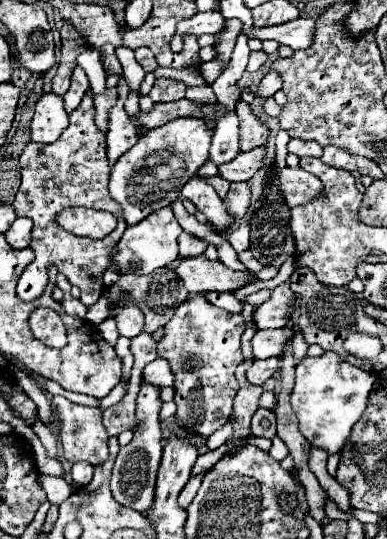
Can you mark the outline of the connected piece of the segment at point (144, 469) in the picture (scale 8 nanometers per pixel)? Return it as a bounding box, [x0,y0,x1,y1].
[111,384,163,510]

